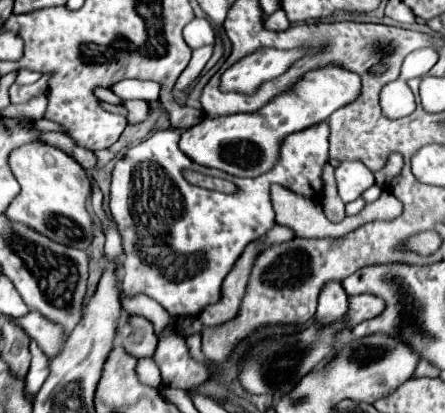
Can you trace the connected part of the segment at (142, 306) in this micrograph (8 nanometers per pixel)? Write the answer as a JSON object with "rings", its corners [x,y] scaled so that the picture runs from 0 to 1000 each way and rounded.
{"rings":[[[276,719],[276,748],[281,748],[285,758],[321,763],[326,772],[335,772],[335,777],[344,782],[353,811],[366,806],[366,787],[380,792],[384,782],[393,782],[393,772],[389,772],[357,734],[348,734],[344,724],[339,724],[339,729],[317,729],[317,719],[299,719],[299,724]]]}

